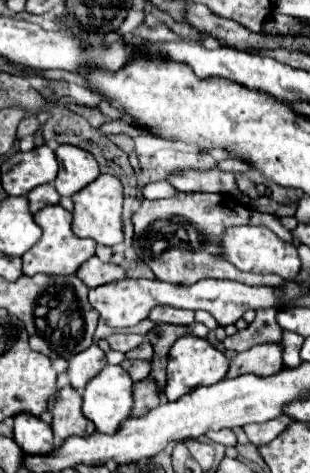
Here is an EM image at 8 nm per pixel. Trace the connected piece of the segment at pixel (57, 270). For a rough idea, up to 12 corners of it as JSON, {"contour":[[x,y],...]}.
{"contour":[[62,206],[34,214],[42,238],[22,256],[22,274],[66,276],[96,242],[72,234]]}

